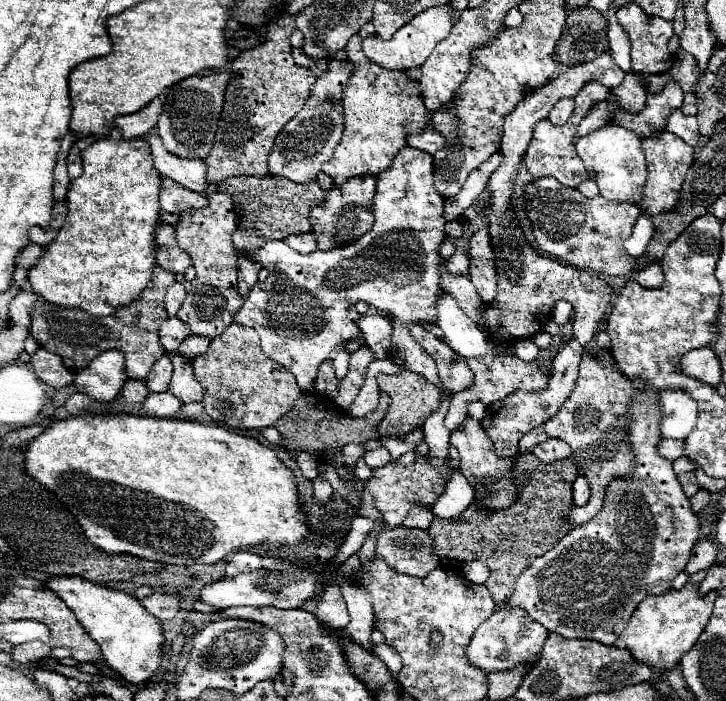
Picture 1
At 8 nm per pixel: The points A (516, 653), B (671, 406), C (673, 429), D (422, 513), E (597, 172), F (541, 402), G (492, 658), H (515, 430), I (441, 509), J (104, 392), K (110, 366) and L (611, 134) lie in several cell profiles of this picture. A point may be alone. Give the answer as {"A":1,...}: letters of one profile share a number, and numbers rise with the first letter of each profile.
{"A":1,"B":2,"C":2,"D":3,"E":4,"F":5,"G":1,"H":5,"I":6,"J":7,"K":7,"L":4}

